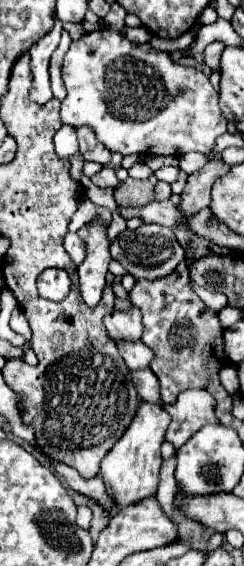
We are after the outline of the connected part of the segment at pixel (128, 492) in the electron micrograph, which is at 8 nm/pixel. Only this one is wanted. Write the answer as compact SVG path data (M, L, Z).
M141 401L133 421L129 423L129 427L125 429L121 439L103 457L101 475L105 477L109 495L113 497L113 501L119 509L155 495L157 485L159 485L159 467L163 463L161 443L165 441L167 427L169 427L169 415L163 411L163 407Z

